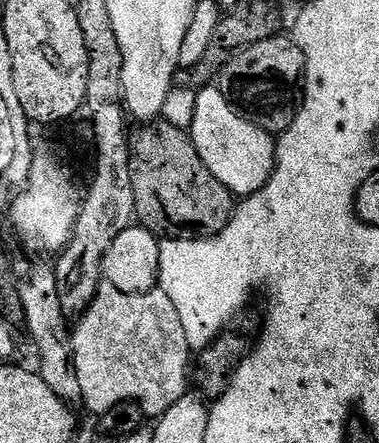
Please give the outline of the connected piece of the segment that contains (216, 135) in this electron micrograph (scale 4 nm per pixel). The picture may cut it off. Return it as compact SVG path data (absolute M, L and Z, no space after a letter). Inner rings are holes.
M216 85L209 86L206 90L198 89L196 96L197 103L191 137L203 164L207 164L211 176L215 176L215 180L222 182L235 196L248 196L262 190L267 180L273 175L273 166L277 162L277 142L274 135L269 134L266 130L260 130L244 114L234 110Z

